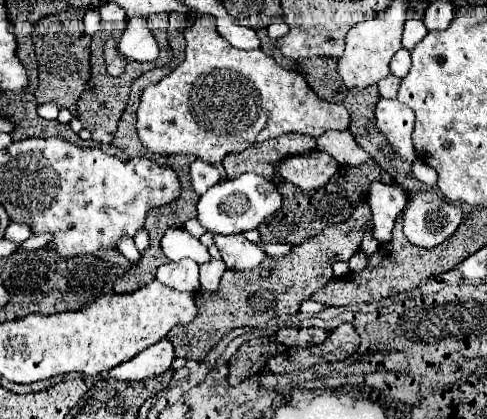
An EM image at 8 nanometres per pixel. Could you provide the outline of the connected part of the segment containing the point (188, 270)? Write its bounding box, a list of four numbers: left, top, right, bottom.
[156,259,200,293]

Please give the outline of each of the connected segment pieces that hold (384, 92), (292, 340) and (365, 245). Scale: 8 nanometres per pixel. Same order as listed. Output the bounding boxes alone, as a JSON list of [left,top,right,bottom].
[[378,75,400,97],[276,327,328,347],[360,225,378,255]]

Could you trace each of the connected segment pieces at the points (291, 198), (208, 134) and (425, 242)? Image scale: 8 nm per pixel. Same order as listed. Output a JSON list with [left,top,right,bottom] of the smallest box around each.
[[258,159,394,245],[136,15,350,165],[404,191,462,247]]

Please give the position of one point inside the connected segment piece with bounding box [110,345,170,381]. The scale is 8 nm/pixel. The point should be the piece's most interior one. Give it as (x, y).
(143, 365)

